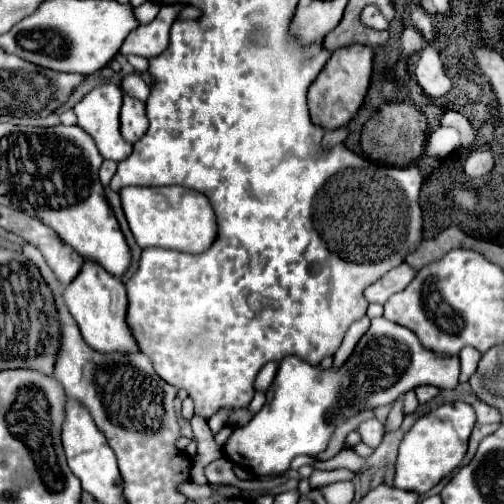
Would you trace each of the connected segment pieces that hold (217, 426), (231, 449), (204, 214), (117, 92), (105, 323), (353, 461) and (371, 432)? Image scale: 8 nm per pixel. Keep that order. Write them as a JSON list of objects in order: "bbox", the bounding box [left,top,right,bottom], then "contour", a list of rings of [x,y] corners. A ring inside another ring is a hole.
[{"bbox":[207,408,231,434],"contour":[[[227,408],[227,410],[223,410],[223,412],[217,412],[217,414],[215,414],[215,416],[213,416],[213,418],[211,418],[209,422],[207,422],[213,434],[217,434],[217,432],[219,432],[219,430],[221,430],[221,428],[225,426],[225,422],[227,422],[227,416],[229,416],[229,412],[231,412],[229,408]]]},{"bbox":[223,318,459,476],"contour":[[[373,318],[371,328],[359,340],[347,364],[339,370],[317,370],[297,356],[281,360],[269,388],[269,400],[249,424],[233,430],[223,452],[231,462],[251,468],[255,476],[281,475],[290,469],[296,456],[311,456],[326,450],[335,426],[357,412],[393,404],[401,394],[423,384],[441,390],[455,388],[459,384],[459,370],[457,356],[439,356],[427,350],[411,330],[387,318]]]},{"bbox":[119,186,217,254],"contour":[[[125,186],[119,190],[119,196],[129,228],[141,248],[161,246],[199,254],[207,250],[215,240],[217,234],[215,214],[211,210],[209,200],[197,190],[189,190],[183,186],[161,186],[161,188]]]},{"bbox":[75,82,131,162],"contour":[[[108,82],[97,88],[87,92],[77,104],[75,104],[75,114],[77,114],[77,124],[93,136],[101,156],[105,160],[113,160],[113,162],[119,162],[123,158],[127,158],[131,154],[131,144],[125,142],[119,134],[119,110],[121,110],[123,102],[123,93],[120,86]]]},{"bbox":[63,260,139,352],"contour":[[[83,260],[79,274],[73,278],[69,286],[63,288],[63,300],[87,344],[99,348],[99,352],[135,352],[139,350],[135,340],[131,340],[131,332],[125,324],[125,310],[127,310],[127,294],[121,278],[109,274],[93,260]]]},{"bbox":[312,450,363,472],"contour":[[[341,450],[341,452],[339,452],[337,456],[333,456],[331,460],[316,462],[312,467],[318,470],[349,468],[349,470],[357,472],[361,466],[363,466],[363,458],[361,458],[361,456],[357,456],[353,450]]]},{"bbox":[357,418,385,449],"contour":[[[371,418],[371,420],[361,422],[361,424],[357,426],[357,432],[359,432],[363,444],[367,444],[369,448],[375,449],[384,437],[385,427],[376,418]]]}]

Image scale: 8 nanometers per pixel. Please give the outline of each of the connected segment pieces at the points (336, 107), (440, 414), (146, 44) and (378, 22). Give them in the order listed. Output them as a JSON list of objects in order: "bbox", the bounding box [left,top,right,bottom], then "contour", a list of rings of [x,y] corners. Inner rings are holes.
[{"bbox":[307,46,373,130],"contour":[[[351,46],[333,52],[307,92],[311,122],[325,130],[337,130],[345,126],[357,114],[367,94],[369,80],[371,80],[371,66],[373,66],[373,48]]]},{"bbox":[395,402,475,494],"contour":[[[467,402],[443,404],[437,410],[421,416],[411,426],[411,432],[405,434],[399,446],[395,488],[415,492],[415,494],[429,492],[443,476],[447,476],[451,470],[455,470],[461,464],[474,425],[475,410]]]},{"bbox":[119,4,183,58],"contour":[[[163,4],[157,18],[149,24],[139,26],[121,46],[119,54],[129,56],[137,54],[143,58],[159,56],[169,46],[169,28],[183,10],[183,4]]]},{"bbox":[359,6,389,30],"contour":[[[367,6],[367,8],[363,8],[359,20],[361,20],[363,26],[373,28],[373,30],[387,30],[387,28],[389,28],[389,22],[381,16],[381,12],[379,12],[375,6]]]}]

